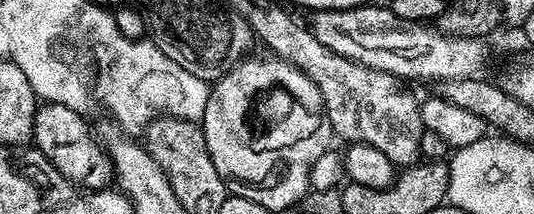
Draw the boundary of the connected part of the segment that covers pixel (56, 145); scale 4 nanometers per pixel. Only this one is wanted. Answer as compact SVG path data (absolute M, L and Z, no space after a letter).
M61 103L40 104L35 111L33 145L45 155L45 159L49 159L53 167L57 167L57 171L61 171L61 175L65 175L67 181L76 186L84 185L87 191L99 191L112 184L113 160L110 152L95 142L87 121L84 114L70 110Z

